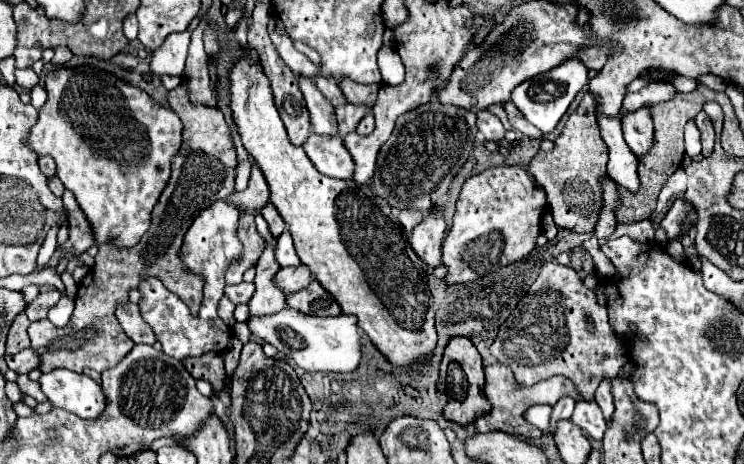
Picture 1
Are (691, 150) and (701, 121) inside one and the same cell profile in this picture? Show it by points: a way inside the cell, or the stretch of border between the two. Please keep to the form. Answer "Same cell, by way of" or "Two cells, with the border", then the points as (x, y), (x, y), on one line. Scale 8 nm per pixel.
Two cells, with the border (694, 121), (696, 123), (696, 126), (698, 127), (698, 130), (700, 130), (701, 134), (701, 154)

